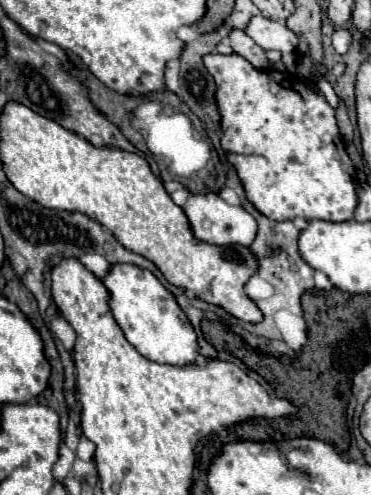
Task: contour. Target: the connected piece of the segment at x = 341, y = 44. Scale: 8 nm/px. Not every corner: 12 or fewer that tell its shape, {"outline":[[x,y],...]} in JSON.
{"outline":[[337,28],[333,46],[339,54],[351,48],[355,34],[351,28]]}

